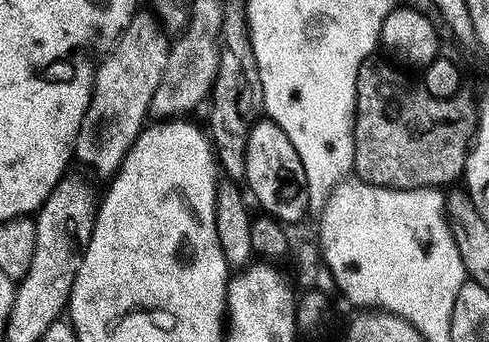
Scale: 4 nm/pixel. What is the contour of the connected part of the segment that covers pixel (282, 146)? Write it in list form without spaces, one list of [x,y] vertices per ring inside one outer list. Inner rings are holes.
[[[258,121],[250,129],[250,136],[245,140],[246,146],[246,183],[250,186],[249,194],[258,198],[261,210],[278,220],[283,225],[298,223],[305,215],[311,214],[310,194],[308,193],[308,177],[304,173],[304,161],[300,161],[300,153],[292,146],[292,141],[274,123],[269,121]]]

